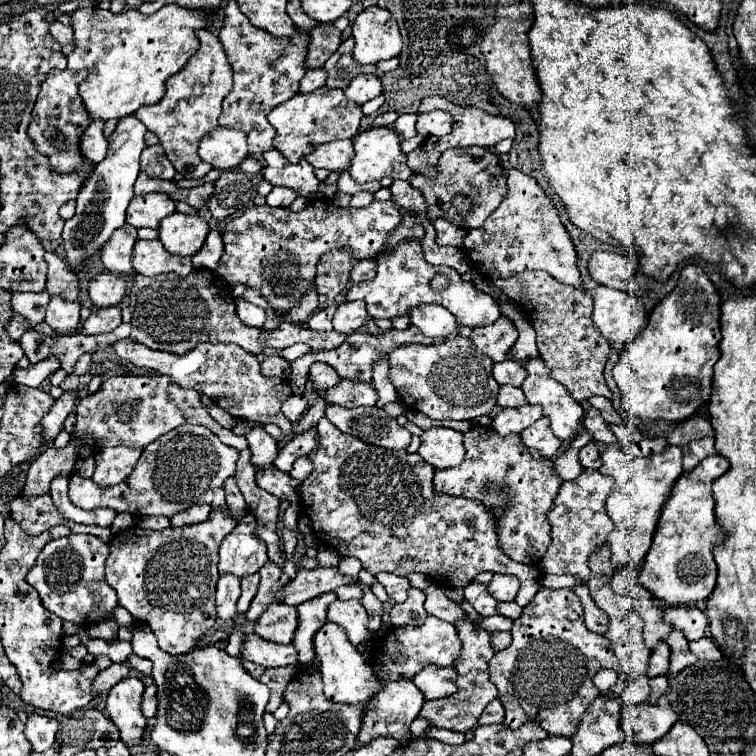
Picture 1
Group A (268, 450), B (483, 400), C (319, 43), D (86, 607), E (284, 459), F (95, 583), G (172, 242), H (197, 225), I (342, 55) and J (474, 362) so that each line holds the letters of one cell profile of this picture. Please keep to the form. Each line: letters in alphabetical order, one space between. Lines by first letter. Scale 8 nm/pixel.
A
B J
C
D F
E
G H
I

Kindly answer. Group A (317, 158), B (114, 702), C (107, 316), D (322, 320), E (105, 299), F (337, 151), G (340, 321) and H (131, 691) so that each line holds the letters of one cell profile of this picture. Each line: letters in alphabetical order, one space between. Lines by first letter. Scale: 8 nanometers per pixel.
A F
B H
C
D
E
G

